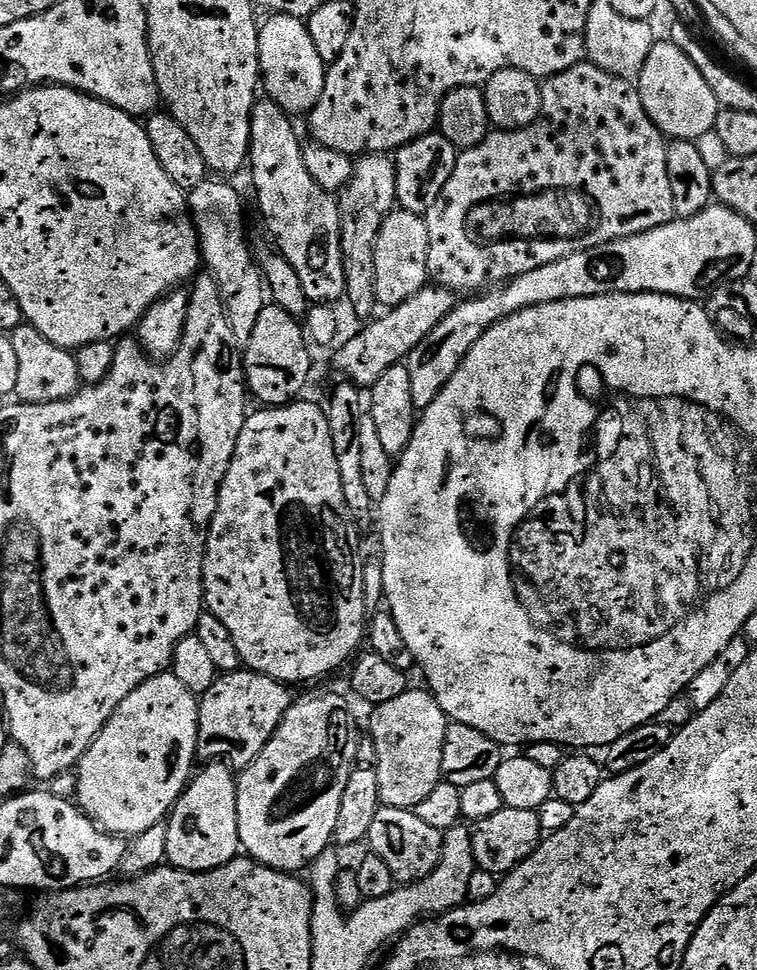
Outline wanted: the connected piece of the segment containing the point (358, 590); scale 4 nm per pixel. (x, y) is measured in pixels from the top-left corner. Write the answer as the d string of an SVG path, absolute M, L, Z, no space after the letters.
M300 403L264 406L259 409L261 412L253 416L251 413L245 419L242 434L238 434L236 453L220 487L216 513L212 515L212 524L208 528L208 549L204 551L204 603L207 611L212 612L218 622L223 622L226 630L230 630L245 669L269 676L287 686L320 680L335 668L342 667L344 663L347 665L361 651L366 640L366 625L370 620L363 594L365 561L361 554L356 553L356 543L362 532L352 519L350 506L346 506L346 494L342 494L342 474L338 474L338 458L334 454L334 438L330 438L328 414L316 404Z

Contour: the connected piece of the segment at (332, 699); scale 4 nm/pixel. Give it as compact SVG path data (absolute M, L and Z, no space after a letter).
M328 692L325 696L316 696L313 700L304 700L293 703L292 708L285 714L284 720L278 726L273 737L266 743L265 749L258 754L257 758L248 768L239 773L236 782L238 794L238 834L240 835L240 847L251 859L265 864L267 868L276 868L280 872L289 874L299 873L299 868L307 869L312 861L317 860L322 853L329 851L336 835L338 816L342 814L342 798L346 798L346 782L350 782L350 774L356 766L356 755L360 749L360 724L352 713L352 704L344 696L336 692Z

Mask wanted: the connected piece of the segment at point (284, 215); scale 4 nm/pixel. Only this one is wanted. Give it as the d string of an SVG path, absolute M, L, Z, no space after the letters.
M267 98L257 99L256 105L252 107L247 162L250 172L252 168L252 188L256 191L256 204L264 215L264 224L272 231L271 239L280 255L290 262L290 266L294 266L306 298L313 305L336 306L339 300L341 303L345 299L346 290L340 245L340 205L333 193L322 190L322 186L318 186L318 182L310 178L310 170L306 170L304 161L305 145L300 144L300 136L292 124L295 124L293 117L284 112L282 106Z

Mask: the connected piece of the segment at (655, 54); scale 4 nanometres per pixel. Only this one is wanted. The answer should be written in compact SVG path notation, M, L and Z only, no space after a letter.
M657 39L650 50L650 58L646 58L646 66L642 66L638 77L638 87L642 106L646 106L646 114L665 137L673 141L695 141L702 134L713 131L721 107L714 90L702 78L702 70L690 62L690 58L672 43L671 39Z

